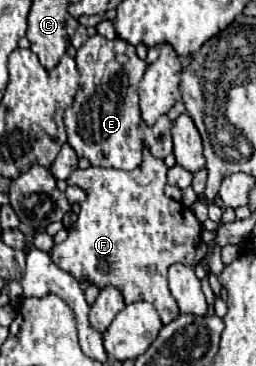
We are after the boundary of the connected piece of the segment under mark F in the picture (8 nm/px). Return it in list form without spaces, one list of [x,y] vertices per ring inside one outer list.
[[[144,146],[144,158],[142,164],[132,170],[106,170],[106,168],[96,168],[90,166],[86,170],[74,170],[70,178],[66,180],[68,184],[74,184],[82,188],[86,194],[86,202],[80,206],[80,214],[76,224],[68,230],[68,238],[62,244],[56,244],[50,252],[52,260],[60,270],[72,274],[76,280],[86,280],[100,290],[104,286],[116,286],[124,294],[124,304],[132,302],[150,302],[162,318],[162,324],[172,322],[178,316],[178,306],[174,308],[174,298],[168,290],[168,280],[166,272],[172,264],[186,264],[194,266],[196,264],[196,246],[200,244],[200,234],[202,234],[202,224],[194,216],[194,212],[180,202],[166,198],[162,192],[166,186],[166,164],[164,160],[152,156],[148,146]]]

